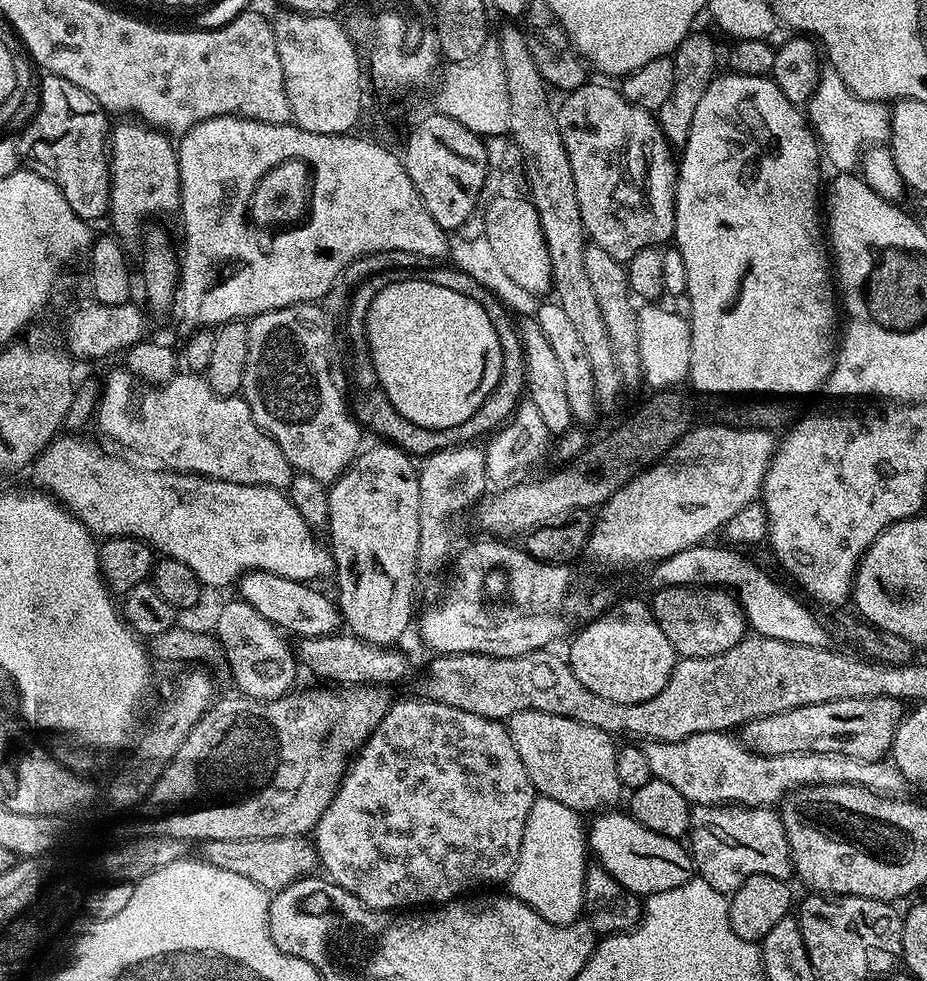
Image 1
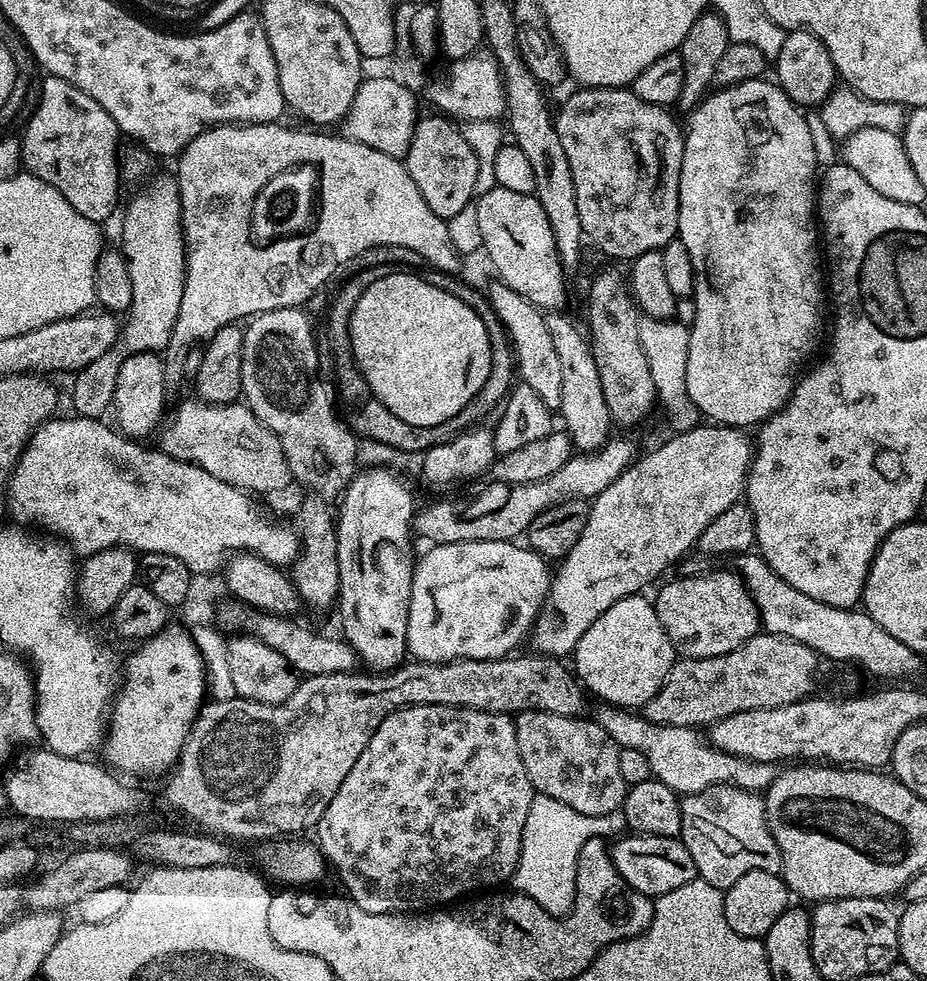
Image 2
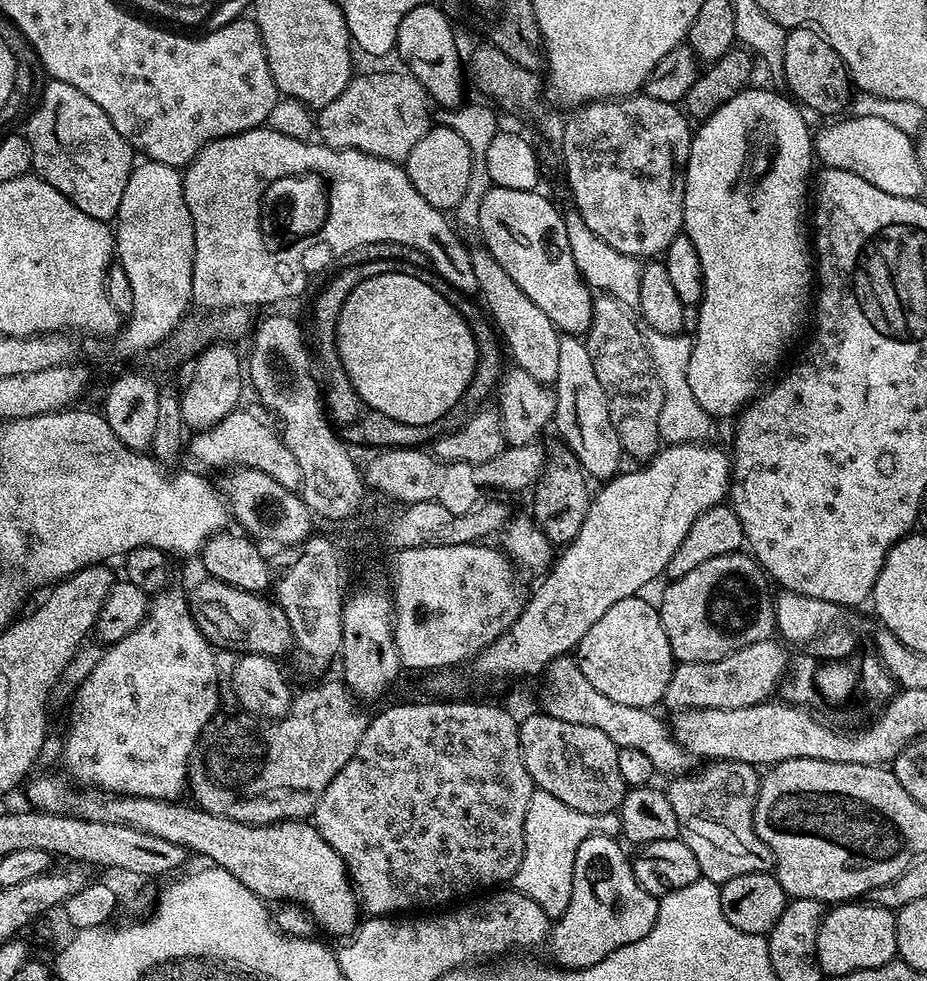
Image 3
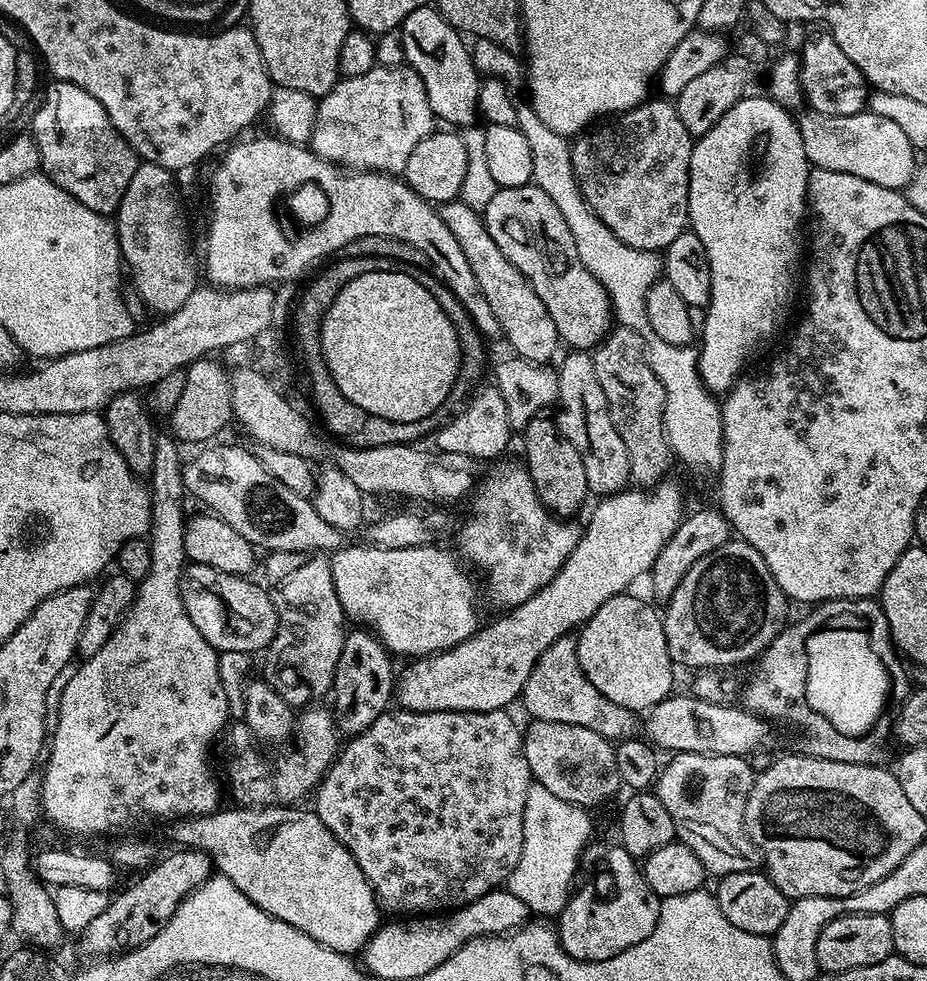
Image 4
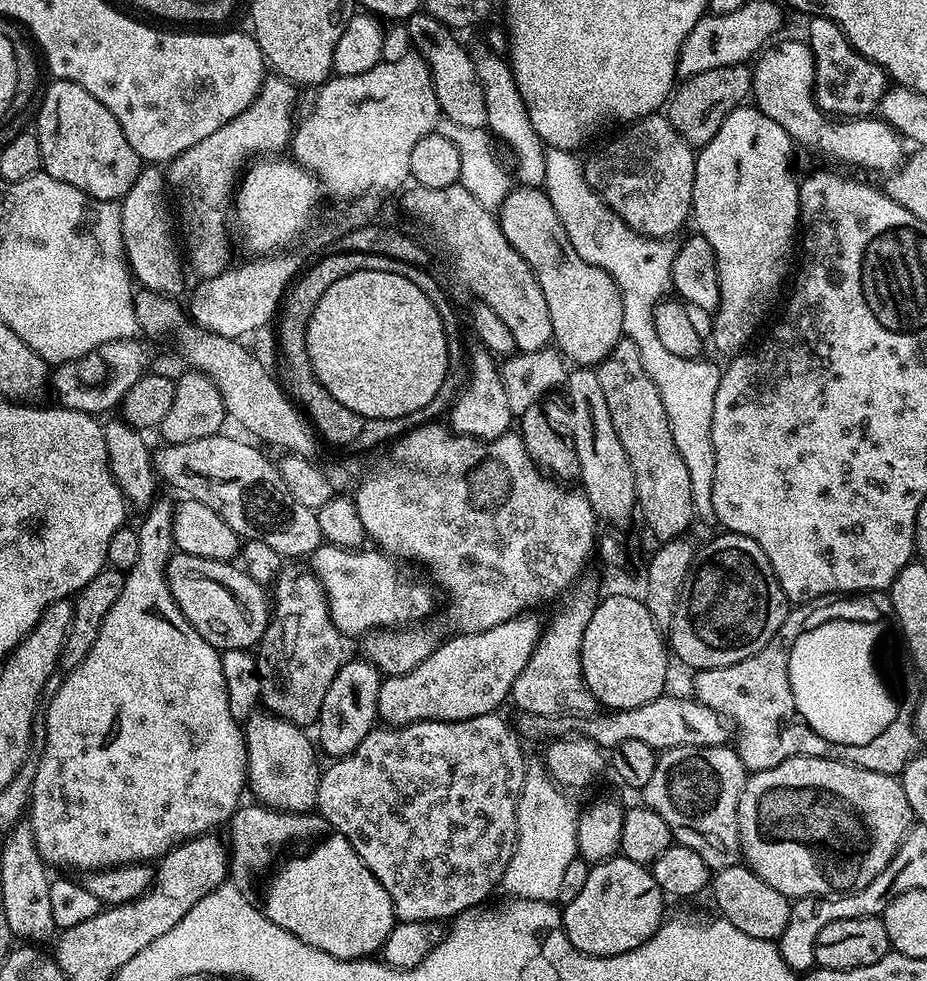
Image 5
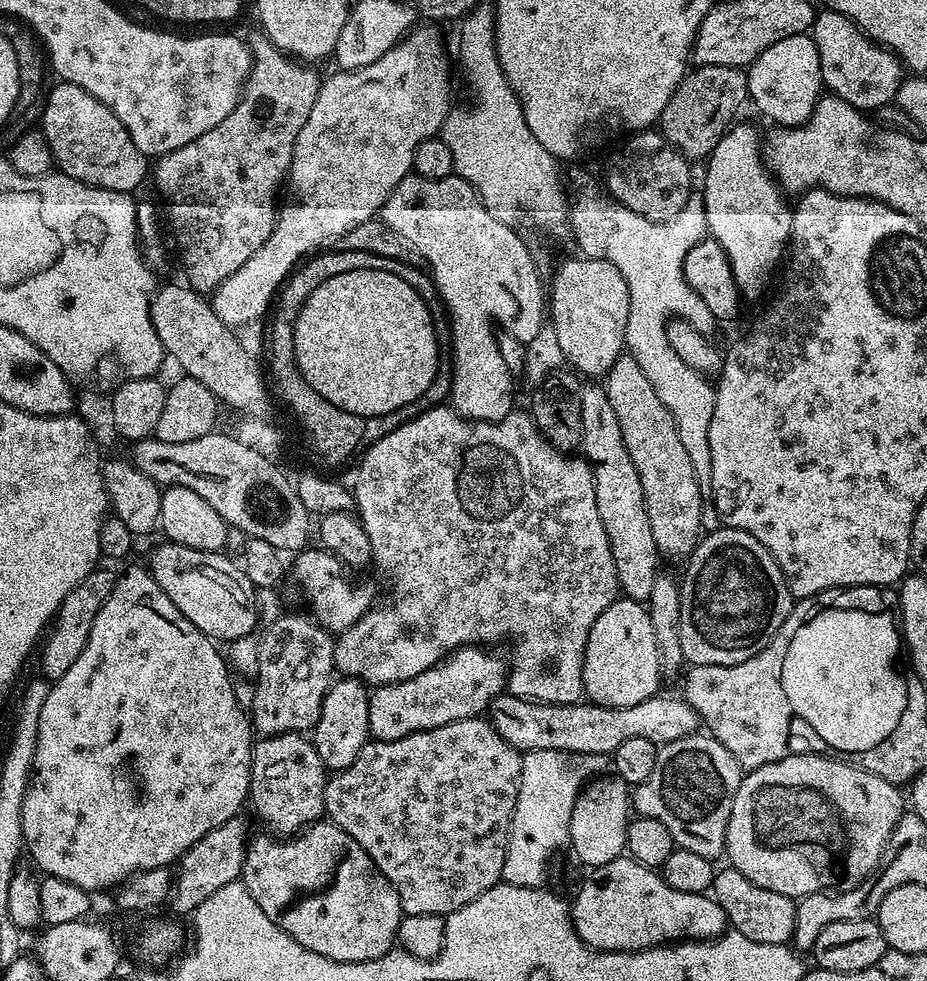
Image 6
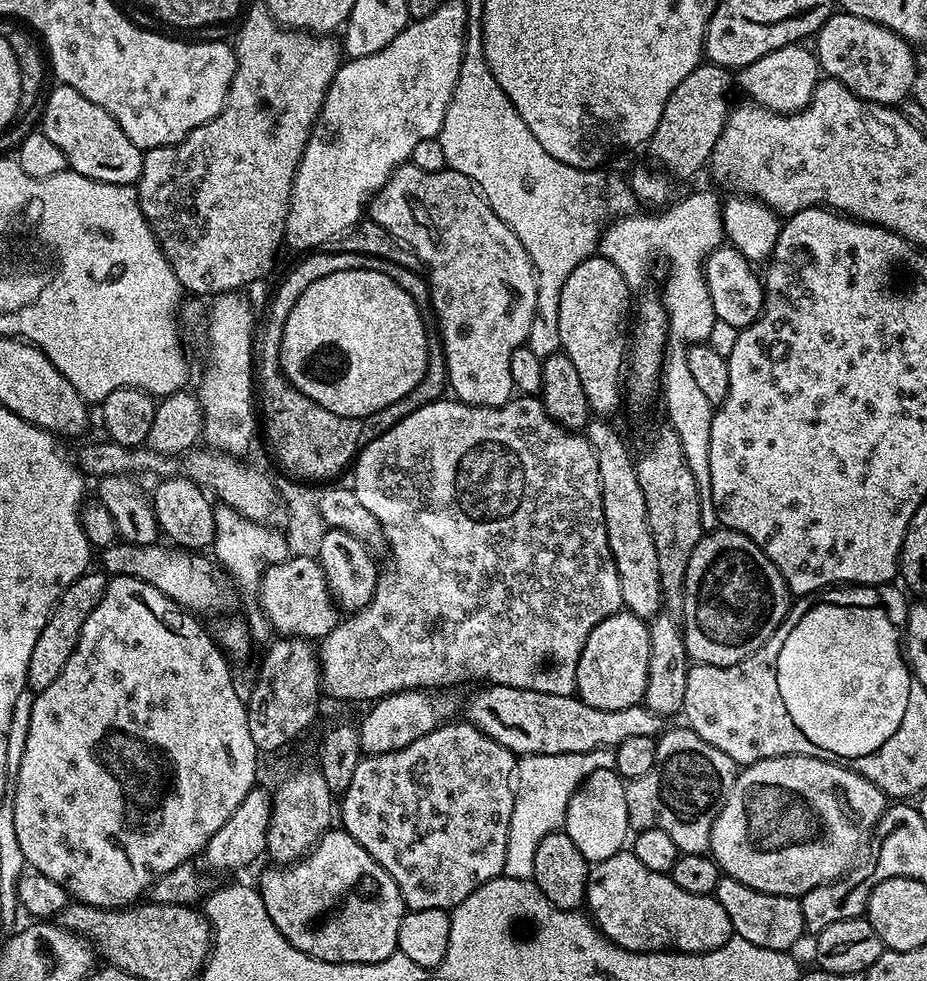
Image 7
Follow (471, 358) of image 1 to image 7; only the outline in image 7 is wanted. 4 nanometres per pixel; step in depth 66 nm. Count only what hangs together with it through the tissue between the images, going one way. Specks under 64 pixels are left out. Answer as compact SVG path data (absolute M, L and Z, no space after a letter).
M369 268L342 270L340 273L331 272L326 278L318 278L318 282L314 282L310 286L310 290L306 294L302 294L302 298L298 298L298 302L294 302L292 316L286 318L286 330L282 330L280 370L294 388L302 394L306 394L307 398L313 399L318 405L325 407L326 410L362 421L364 417L374 414L375 411L383 410L386 406L406 398L418 386L418 382L422 382L424 371L428 365L428 338L430 335L428 327L429 325L422 318L414 298L410 298L410 294L406 294L406 290L402 290L402 286L398 286L398 282L394 282L394 278Z

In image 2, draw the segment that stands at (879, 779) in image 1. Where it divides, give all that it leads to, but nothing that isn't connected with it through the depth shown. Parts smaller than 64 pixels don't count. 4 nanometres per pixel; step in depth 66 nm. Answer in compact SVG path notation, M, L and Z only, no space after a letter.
M604 706L601 709L600 713L595 713L594 719L602 726L602 730L606 730L606 734L610 734L610 738L614 738L614 742L621 748L639 750L650 761L653 777L678 794L701 792L719 784L733 784L745 788L747 792L760 794L776 781L777 765L726 754L715 748L705 737L703 740L695 728L655 724L642 714L615 706Z

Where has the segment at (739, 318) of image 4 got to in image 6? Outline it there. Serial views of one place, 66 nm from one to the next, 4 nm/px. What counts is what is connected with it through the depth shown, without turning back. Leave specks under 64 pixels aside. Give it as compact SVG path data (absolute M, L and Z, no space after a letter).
M733 123L722 139L706 158L708 169L704 172L704 213L708 223L707 235L722 246L726 258L732 267L736 287L745 297L756 296L768 284L772 271L785 259L786 245L792 239L793 209L787 204L785 193L772 179L772 173L764 166L762 155L762 136L748 124Z

